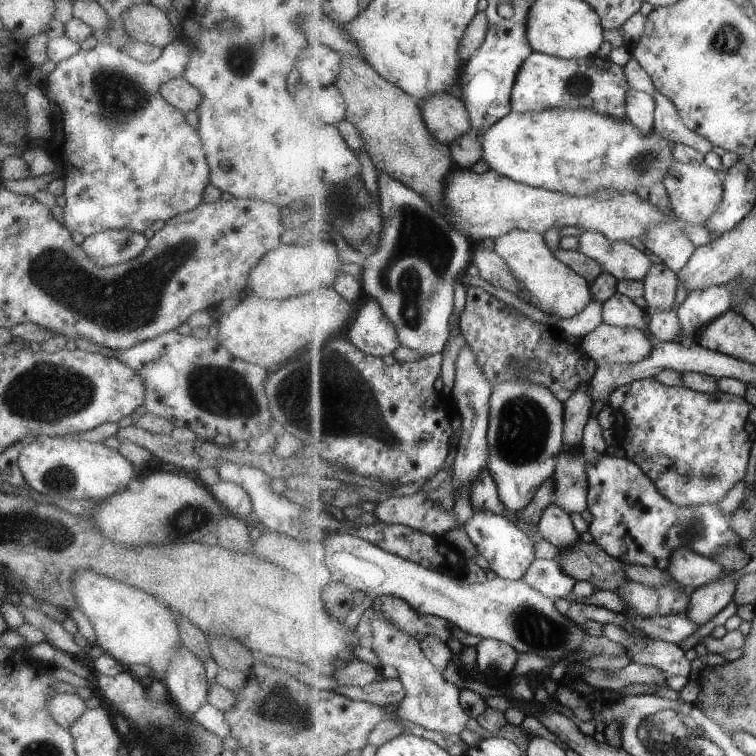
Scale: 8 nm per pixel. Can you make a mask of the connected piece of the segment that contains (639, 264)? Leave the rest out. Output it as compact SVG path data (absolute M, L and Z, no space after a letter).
M585 231L581 236L581 250L598 259L605 270L622 280L644 281L652 268L652 258L630 242L613 241L600 231Z

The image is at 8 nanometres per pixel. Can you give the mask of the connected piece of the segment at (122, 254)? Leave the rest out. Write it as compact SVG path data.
M108 229L88 235L81 245L91 262L107 267L139 257L148 241L144 233L128 229Z

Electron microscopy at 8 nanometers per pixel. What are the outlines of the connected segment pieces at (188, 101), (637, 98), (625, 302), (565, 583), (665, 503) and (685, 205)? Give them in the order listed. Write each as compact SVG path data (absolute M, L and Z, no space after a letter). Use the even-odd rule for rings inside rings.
M184 77L170 78L160 86L160 96L182 112L196 111L200 106L200 92Z
M632 88L628 97L628 117L632 119L644 134L655 130L658 101L653 94Z
M616 293L605 302L604 318L610 325L635 327L641 330L651 328L653 313L647 308L638 306L633 298L624 293Z
M535 559L522 580L554 600L569 596L578 582L562 569L560 562L546 559Z
M606 452L598 462L588 462L587 472L590 482L589 510L593 514L589 532L600 547L625 564L640 564L667 571L672 563L672 554L684 546L708 557L716 556L720 548L730 542L749 550L754 546L734 530L736 511L724 516L721 503L702 510L672 504L660 493L646 470L630 458Z
M677 160L668 171L665 178L673 210L677 212L684 224L705 226L708 228L709 220L717 213L726 194L727 184L722 172L710 168L705 163L685 163Z

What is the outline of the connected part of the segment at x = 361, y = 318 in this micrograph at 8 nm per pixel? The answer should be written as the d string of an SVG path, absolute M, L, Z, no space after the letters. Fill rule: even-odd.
M372 297L361 302L359 307L349 328L348 338L351 342L371 356L386 358L396 354L396 350L403 346L398 326L386 314L381 302Z

